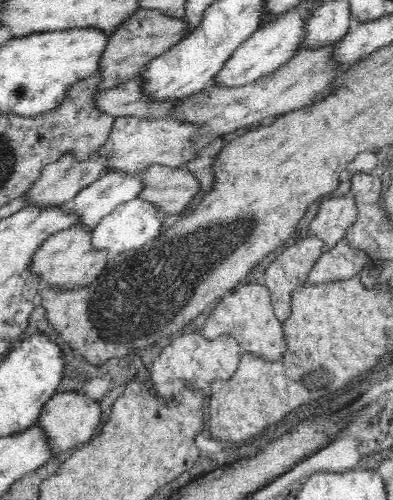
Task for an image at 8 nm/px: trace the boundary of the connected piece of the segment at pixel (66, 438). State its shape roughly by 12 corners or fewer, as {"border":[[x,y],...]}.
{"border":[[56,392],[36,423],[56,456],[88,442],[98,428],[97,400]]}

